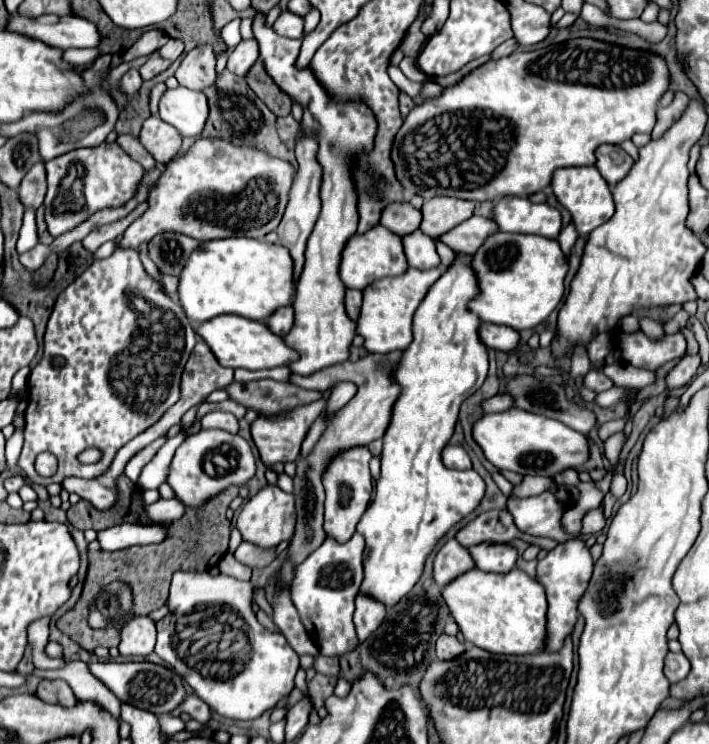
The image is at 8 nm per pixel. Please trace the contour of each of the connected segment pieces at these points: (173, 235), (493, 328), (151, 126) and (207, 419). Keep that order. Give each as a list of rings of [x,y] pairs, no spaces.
[[[162,232],[148,242],[148,256],[162,272],[178,276],[184,260],[188,260],[188,256],[192,254],[192,250],[198,248],[198,244],[200,242],[190,236],[178,232]]]
[[[482,322],[478,328],[478,336],[480,336],[482,344],[486,344],[492,350],[508,352],[508,350],[516,348],[516,344],[518,344],[518,332],[516,330],[496,326],[496,324],[484,324]]]
[[[150,116],[140,130],[140,142],[160,164],[166,164],[180,154],[182,136],[170,124],[164,124],[160,118]]]
[[[210,412],[202,420],[202,428],[220,428],[230,434],[238,432],[238,420],[228,412]]]

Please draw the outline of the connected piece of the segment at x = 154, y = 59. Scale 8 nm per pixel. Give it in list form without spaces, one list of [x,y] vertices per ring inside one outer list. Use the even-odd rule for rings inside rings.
[[[152,54],[152,56],[148,58],[148,62],[140,68],[140,76],[142,76],[144,80],[152,80],[152,78],[158,76],[160,72],[164,72],[170,64],[172,64],[170,60],[164,60],[164,58],[160,58],[158,54]]]

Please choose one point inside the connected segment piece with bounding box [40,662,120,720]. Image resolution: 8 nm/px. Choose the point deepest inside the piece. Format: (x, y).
(76, 674)

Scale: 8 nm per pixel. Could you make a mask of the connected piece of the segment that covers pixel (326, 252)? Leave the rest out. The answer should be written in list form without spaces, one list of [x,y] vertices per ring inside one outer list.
[[[256,12],[252,20],[254,38],[260,44],[260,60],[268,76],[280,84],[280,90],[286,92],[292,102],[300,104],[304,110],[302,130],[306,134],[314,132],[318,138],[318,154],[316,160],[322,166],[322,184],[320,184],[320,200],[322,210],[316,220],[316,226],[306,244],[306,264],[304,272],[296,286],[294,298],[294,326],[284,336],[288,348],[298,352],[298,360],[290,362],[288,368],[294,374],[312,374],[332,364],[340,364],[348,360],[348,348],[354,338],[356,324],[348,320],[344,312],[344,284],[338,276],[340,252],[350,236],[356,234],[358,226],[358,210],[356,210],[356,188],[352,182],[352,164],[374,148],[376,136],[376,116],[370,112],[368,104],[360,100],[336,100],[332,98],[324,86],[318,82],[312,70],[298,70],[296,58],[302,46],[302,40],[290,40],[266,26],[266,14]]]

